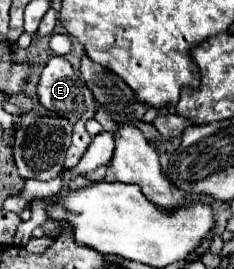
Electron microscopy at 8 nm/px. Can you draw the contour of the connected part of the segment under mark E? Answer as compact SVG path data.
M57 55L49 57L41 73L37 97L45 109L59 113L59 117L67 117L71 123L93 119L97 111L91 91L77 77L69 61Z

